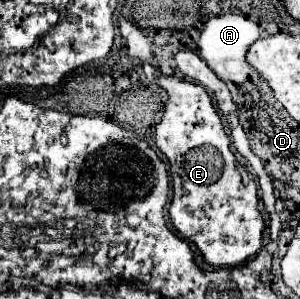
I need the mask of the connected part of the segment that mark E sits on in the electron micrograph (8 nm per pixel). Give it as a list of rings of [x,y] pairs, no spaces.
[[[121,17],[119,31],[125,39],[127,55],[149,67],[155,85],[167,91],[167,103],[161,121],[155,125],[155,145],[169,161],[173,199],[169,217],[183,239],[189,239],[213,267],[235,267],[259,253],[263,241],[263,217],[259,213],[258,186],[245,173],[231,151],[229,137],[201,85],[163,75],[157,59],[151,55],[153,35],[145,33],[133,21]]]

